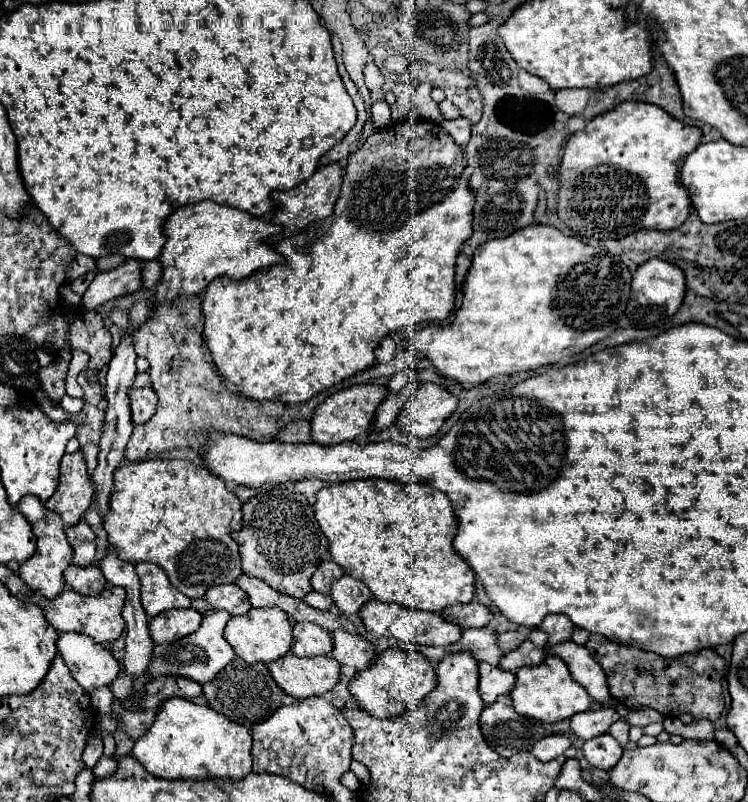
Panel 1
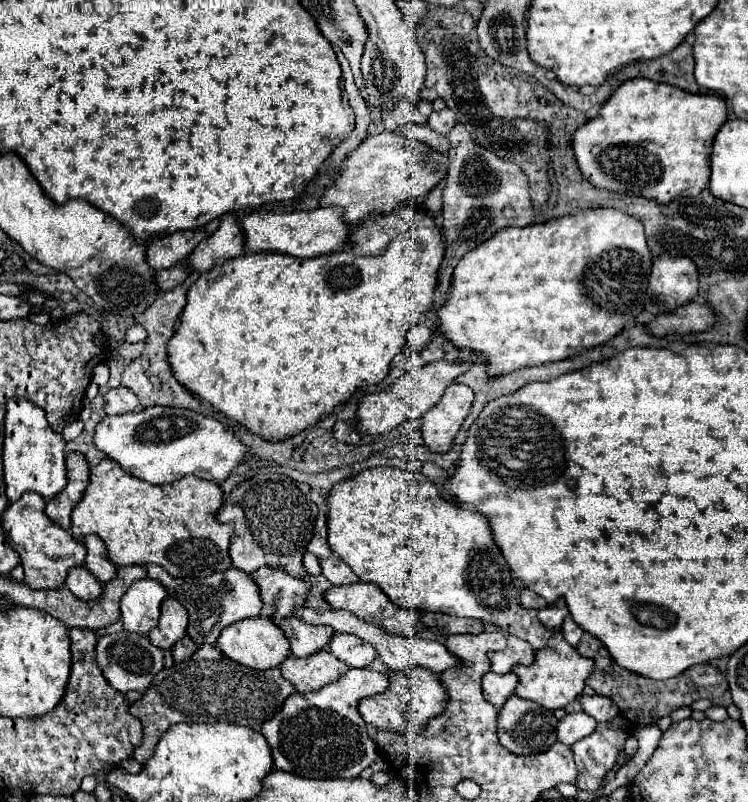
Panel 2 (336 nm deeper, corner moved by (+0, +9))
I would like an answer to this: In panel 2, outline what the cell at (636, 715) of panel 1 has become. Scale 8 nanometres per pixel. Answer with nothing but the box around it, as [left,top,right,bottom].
[579,694,619,722]

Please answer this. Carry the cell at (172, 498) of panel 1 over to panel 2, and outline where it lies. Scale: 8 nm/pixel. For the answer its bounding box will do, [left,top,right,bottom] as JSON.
[71,458,231,578]

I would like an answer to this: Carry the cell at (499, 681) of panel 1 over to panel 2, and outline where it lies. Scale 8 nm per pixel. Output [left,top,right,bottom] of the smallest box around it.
[483,672,517,708]

